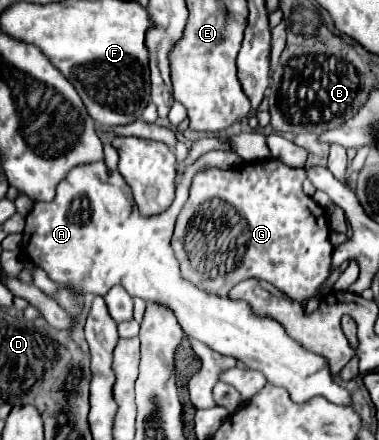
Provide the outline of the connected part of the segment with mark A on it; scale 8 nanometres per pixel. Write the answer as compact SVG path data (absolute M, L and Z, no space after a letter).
M209 152L201 156L179 180L179 192L171 208L149 218L139 214L131 188L123 176L109 170L103 160L75 166L57 186L55 200L49 204L35 204L27 214L23 248L26 248L31 262L35 260L51 280L71 284L85 294L103 296L113 286L121 284L131 296L169 306L185 334L205 342L219 354L241 360L247 368L263 372L269 384L289 390L295 402L323 396L333 404L351 406L349 392L333 382L327 362L291 340L279 322L251 314L245 302L209 296L205 290L199 290L181 278L179 262L171 250L171 236L175 218L187 200L191 178L201 166L233 168L237 164L241 164L237 154Z

